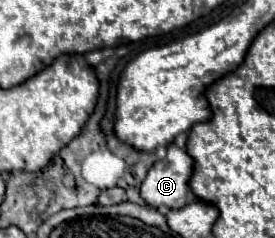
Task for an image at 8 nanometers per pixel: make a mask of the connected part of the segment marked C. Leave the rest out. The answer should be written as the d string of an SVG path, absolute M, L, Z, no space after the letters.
M170 143L168 155L156 161L142 181L140 195L152 207L182 209L196 198L188 186L194 159L186 149Z

